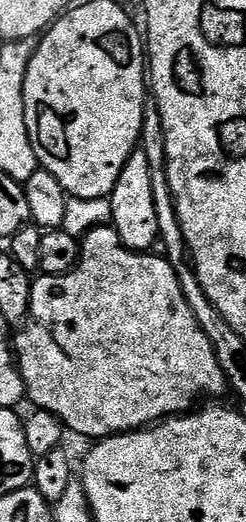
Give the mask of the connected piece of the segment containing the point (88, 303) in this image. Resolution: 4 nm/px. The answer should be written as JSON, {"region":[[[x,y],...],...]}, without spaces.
{"region":[[[103,226],[93,229],[82,240],[82,261],[78,263],[77,268],[73,268],[71,272],[63,276],[42,274],[34,280],[30,319],[26,321],[16,336],[16,359],[26,383],[26,395],[29,403],[34,403],[35,409],[51,412],[69,431],[71,428],[76,435],[87,436],[90,442],[107,440],[109,436],[119,436],[125,432],[137,432],[143,428],[149,428],[172,416],[189,413],[199,402],[209,401],[206,400],[209,396],[222,398],[222,395],[228,392],[228,381],[218,361],[216,350],[212,342],[208,342],[208,334],[204,334],[200,316],[190,309],[190,304],[186,301],[186,292],[182,289],[182,284],[178,281],[173,266],[168,261],[161,260],[160,257],[154,255],[133,252],[131,248],[125,248],[115,228]]]}

